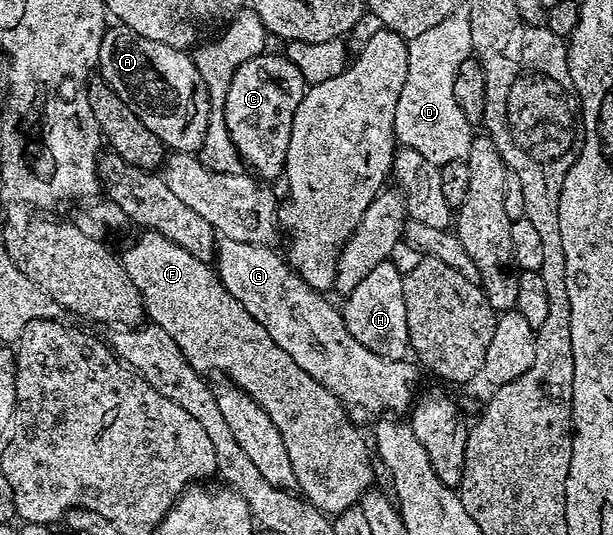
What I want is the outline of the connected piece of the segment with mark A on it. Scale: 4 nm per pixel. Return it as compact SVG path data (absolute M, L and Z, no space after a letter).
M116 23L113 26L113 29L111 26L104 30L98 66L99 76L117 93L126 106L134 111L138 119L154 133L161 144L178 153L195 154L204 146L208 116L212 114L213 107L212 100L208 97L206 83L202 75L198 75L198 67L192 62L191 56L185 50L146 39L146 36L138 35L136 31L128 29L123 24Z

